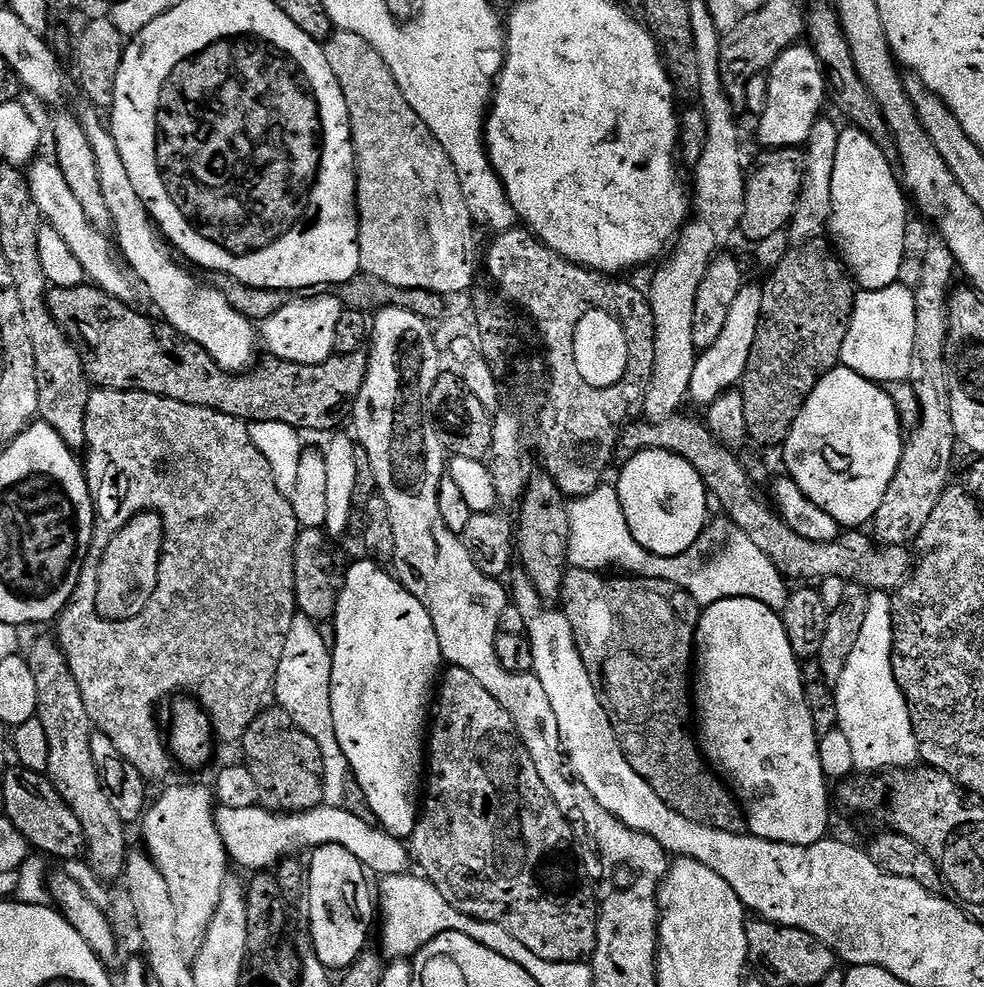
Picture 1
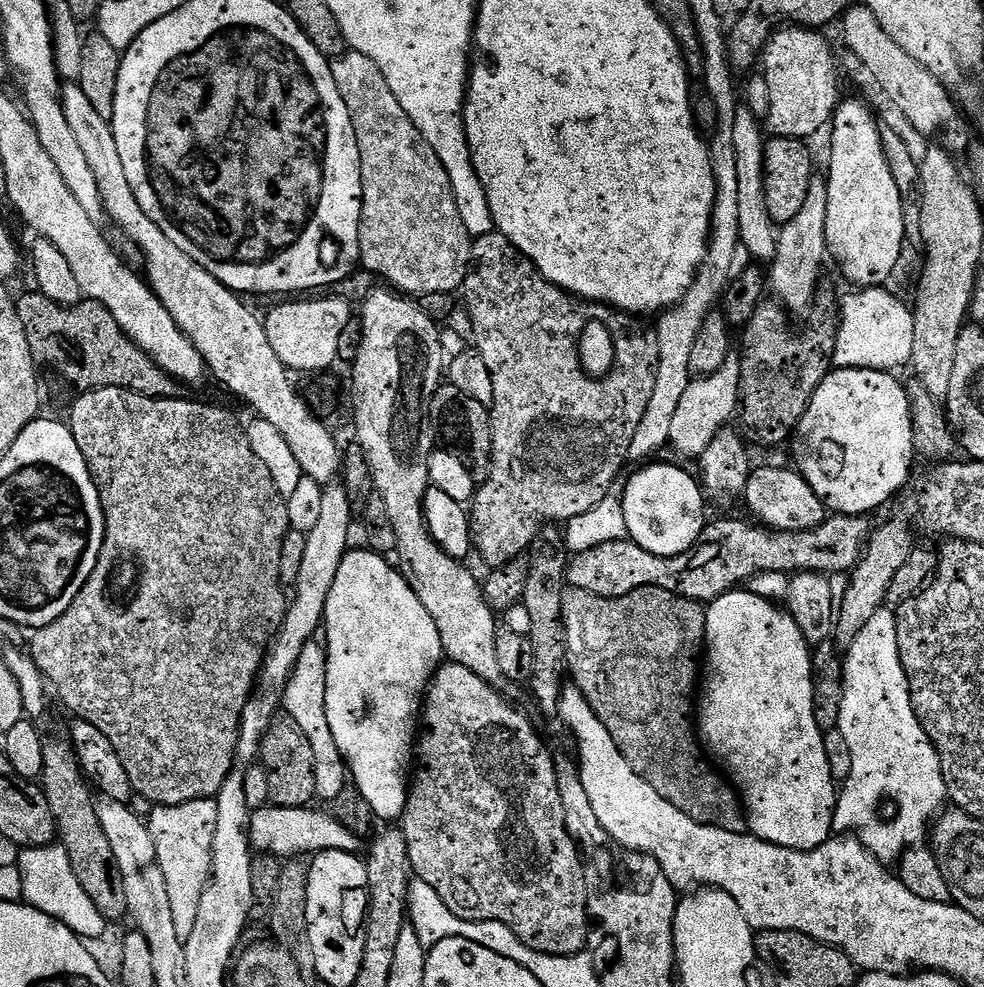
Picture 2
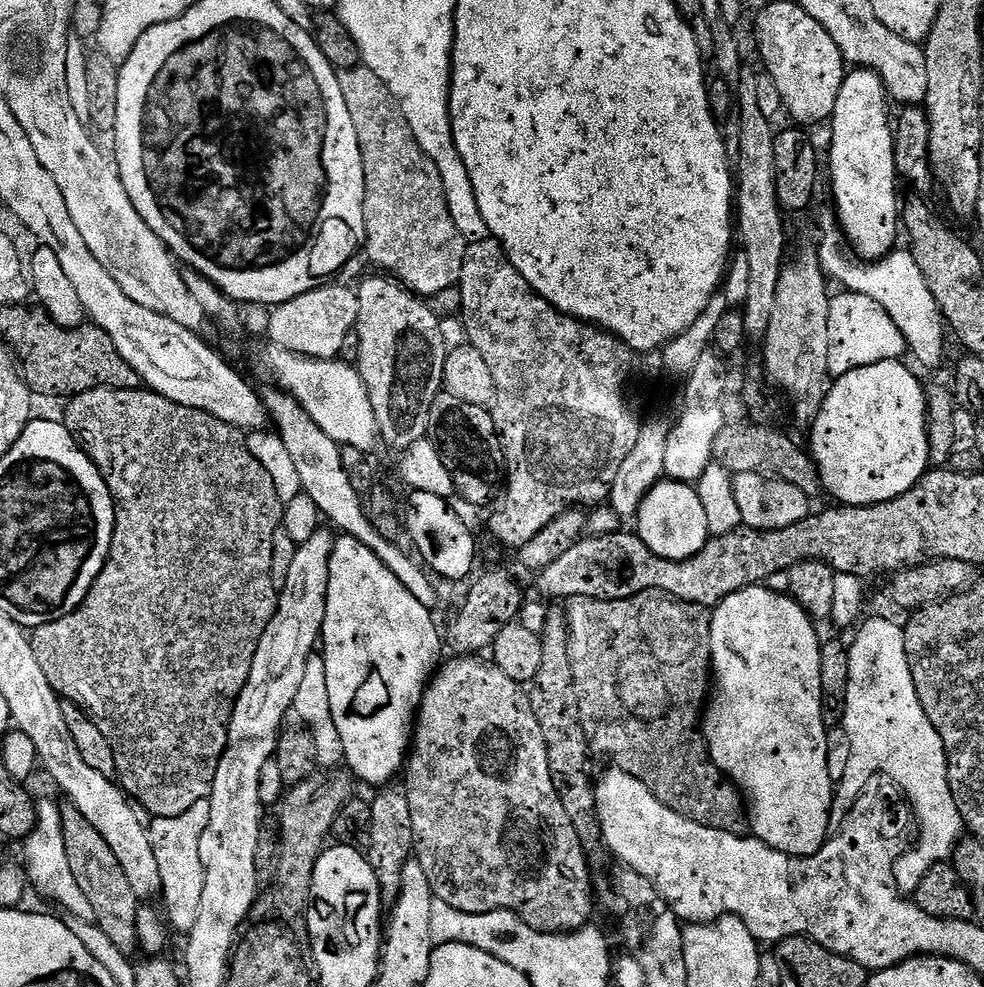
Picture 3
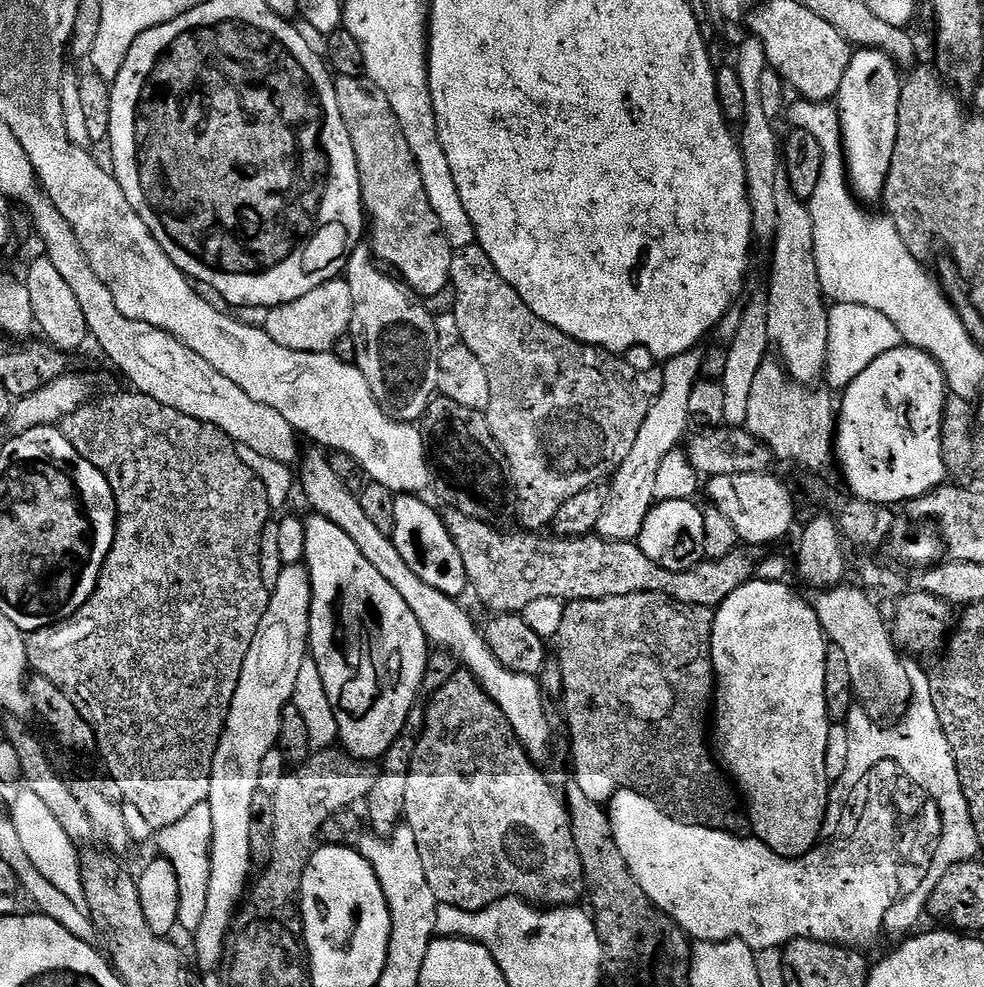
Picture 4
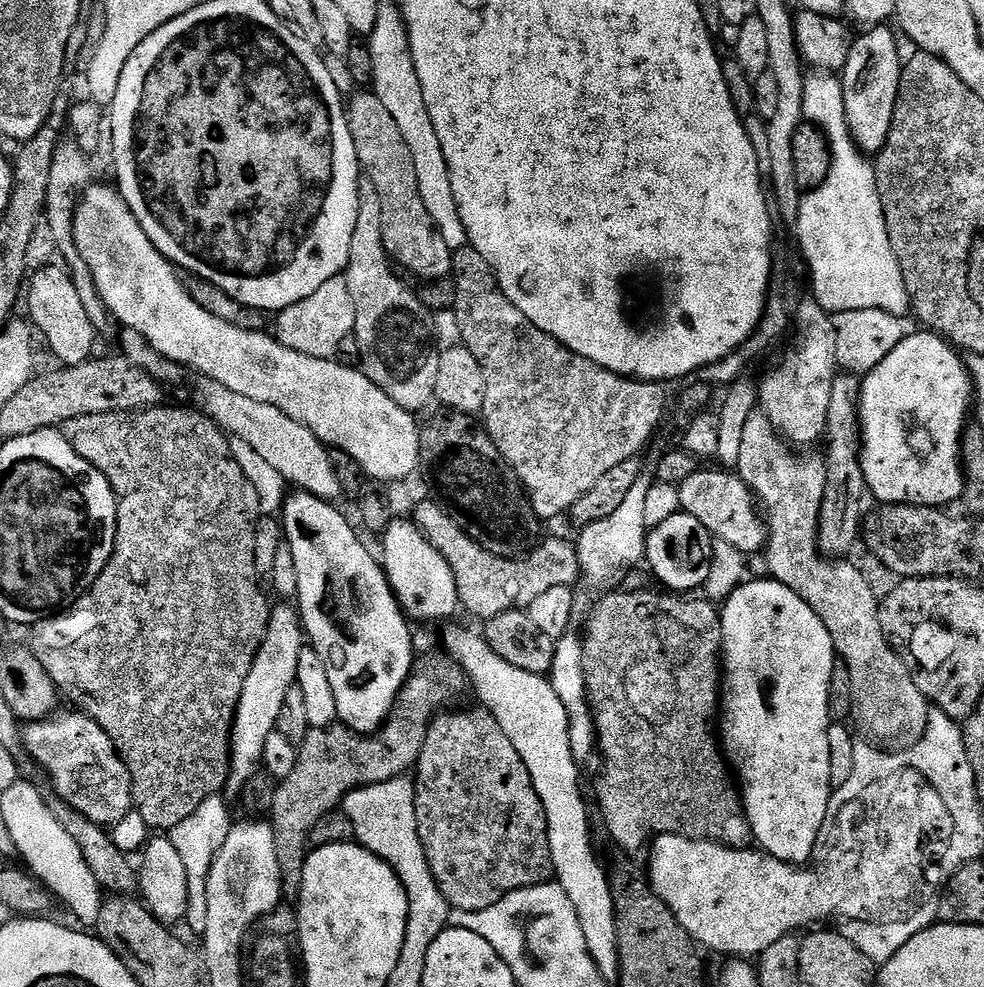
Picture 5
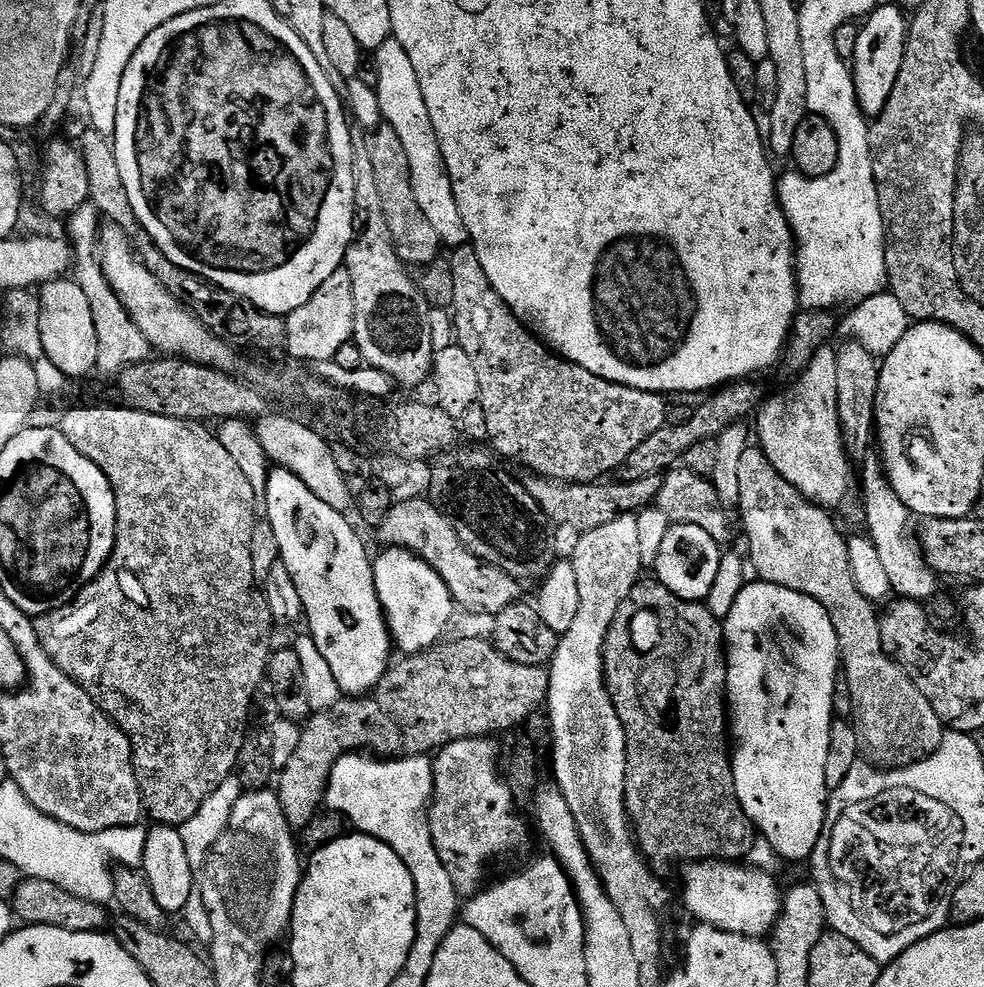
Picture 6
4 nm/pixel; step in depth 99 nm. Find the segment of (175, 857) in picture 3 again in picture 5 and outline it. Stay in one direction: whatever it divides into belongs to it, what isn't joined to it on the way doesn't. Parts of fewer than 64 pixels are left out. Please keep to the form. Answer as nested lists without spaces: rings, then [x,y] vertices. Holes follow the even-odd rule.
[[[220,794],[206,798],[206,802],[202,802],[202,806],[198,806],[198,810],[194,810],[194,814],[190,814],[190,818],[186,818],[186,822],[170,829],[170,839],[182,856],[183,865],[186,866],[186,878],[189,879],[189,906],[186,924],[192,927],[196,934],[203,934],[206,930],[208,906],[206,888],[210,866],[214,862],[218,850],[222,850],[234,823],[234,817],[232,817],[231,810],[228,809],[227,802],[223,800],[224,798]]]

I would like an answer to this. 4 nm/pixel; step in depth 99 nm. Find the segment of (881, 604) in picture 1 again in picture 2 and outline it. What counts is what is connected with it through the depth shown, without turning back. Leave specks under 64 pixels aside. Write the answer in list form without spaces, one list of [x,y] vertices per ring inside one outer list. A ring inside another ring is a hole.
[[[891,607],[880,608],[878,614],[874,614],[874,618],[866,622],[866,626],[862,626],[862,634],[858,634],[858,638],[854,638],[852,645],[847,648],[843,662],[844,697],[838,730],[850,746],[850,755],[854,757],[854,763],[851,764],[850,774],[847,780],[843,781],[836,797],[832,831],[836,834],[851,834],[881,862],[889,862],[888,860],[896,862],[906,849],[925,843],[930,825],[945,807],[943,804],[946,804],[948,791],[938,754],[926,730],[922,730],[914,714],[910,686],[904,668],[900,665],[896,613]],[[887,796],[896,803],[894,815],[897,817],[897,822],[893,828],[887,828],[879,821],[882,812],[880,803]]]

